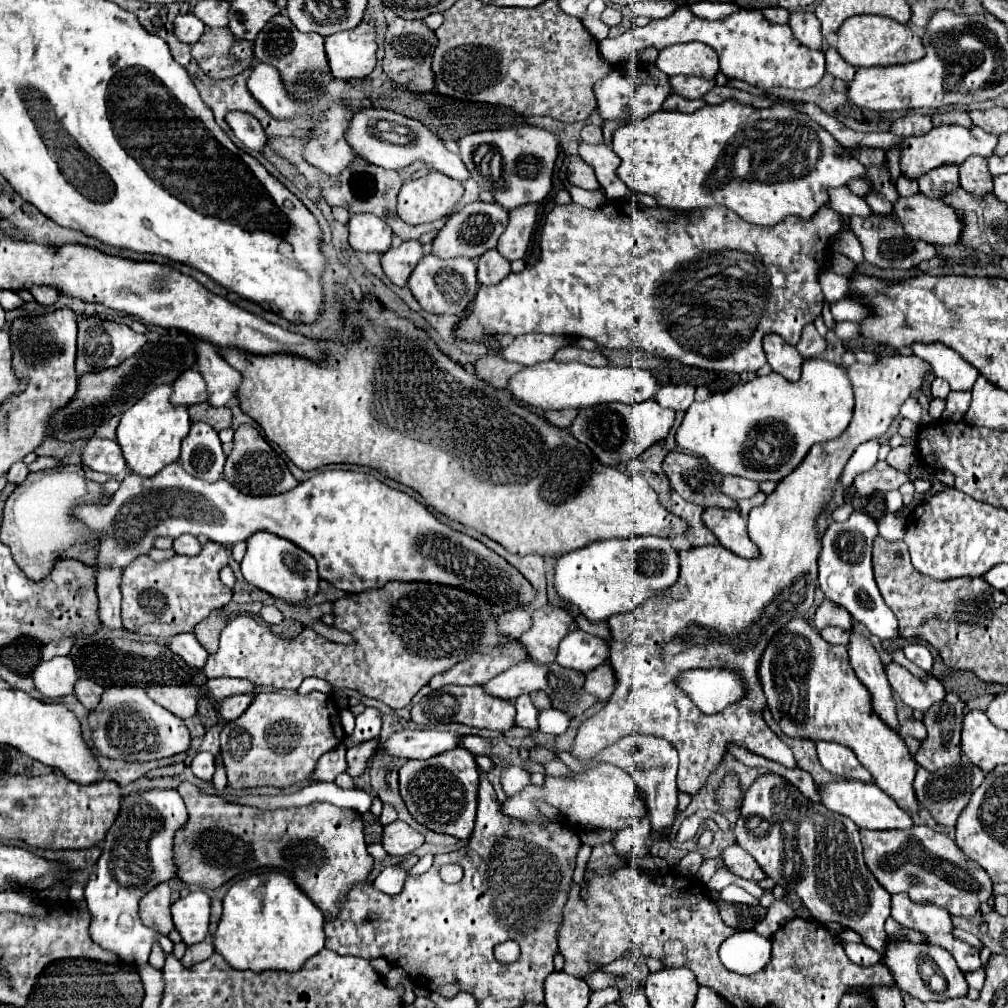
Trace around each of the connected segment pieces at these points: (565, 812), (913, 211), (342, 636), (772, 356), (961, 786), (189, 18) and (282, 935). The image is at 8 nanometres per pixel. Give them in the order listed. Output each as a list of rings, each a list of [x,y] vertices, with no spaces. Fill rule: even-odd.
[[[598,764],[592,770],[574,774],[574,780],[566,778],[546,778],[544,786],[538,788],[530,784],[524,792],[518,796],[506,800],[502,804],[502,810],[506,816],[518,818],[522,822],[528,820],[544,820],[544,816],[534,806],[534,800],[544,800],[552,806],[556,806],[562,814],[560,818],[576,828],[592,830],[592,828],[608,828],[608,830],[624,830],[632,824],[636,824],[644,816],[644,804],[636,792],[636,786],[632,782],[632,776],[626,774],[622,768],[612,764]]]
[[[922,194],[900,198],[894,204],[894,220],[902,222],[906,234],[930,244],[958,244],[962,236],[962,218],[950,204],[930,200]]]
[[[316,622],[316,624],[314,624],[314,630],[316,630],[320,636],[330,638],[332,642],[340,642],[340,644],[354,644],[354,640],[348,636],[348,632],[342,632],[342,630],[338,630],[338,628],[328,628],[328,626],[324,626],[322,622]]]
[[[768,334],[764,338],[764,352],[768,358],[768,364],[774,372],[782,374],[786,380],[796,382],[800,378],[800,366],[804,358],[798,354],[798,350],[790,344],[786,344],[780,336]]]
[[[960,764],[960,766],[948,766],[940,768],[936,772],[928,772],[924,768],[918,768],[914,778],[914,792],[918,802],[932,814],[932,818],[942,826],[954,826],[956,818],[960,816],[962,808],[968,804],[970,794],[982,784],[984,774],[974,764]]]
[[[194,14],[176,16],[176,20],[174,20],[174,34],[178,36],[178,40],[182,40],[186,44],[194,44],[196,40],[200,40],[204,30],[206,30],[206,26]]]
[[[264,872],[254,874],[248,878],[238,880],[222,900],[222,918],[214,932],[214,950],[224,956],[224,960],[234,966],[236,970],[284,970],[284,972],[298,972],[302,964],[316,956],[324,948],[324,916],[310,902],[310,898],[290,880],[290,876],[280,872]]]

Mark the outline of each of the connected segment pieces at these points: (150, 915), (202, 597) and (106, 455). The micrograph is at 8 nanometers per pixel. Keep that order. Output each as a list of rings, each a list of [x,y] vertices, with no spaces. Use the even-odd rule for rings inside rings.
[[[168,884],[156,886],[152,892],[148,892],[138,906],[138,916],[148,928],[154,928],[156,932],[168,936],[174,930],[172,916],[170,916],[170,888]]]
[[[206,542],[196,556],[174,556],[168,560],[154,562],[148,556],[138,556],[132,564],[124,568],[122,574],[122,624],[128,632],[142,636],[160,636],[172,638],[178,632],[192,632],[196,624],[200,624],[212,610],[226,606],[232,600],[232,588],[224,586],[218,578],[220,568],[228,564],[228,550],[218,542]]]
[[[92,436],[90,440],[86,440],[80,458],[84,466],[96,472],[108,472],[112,476],[118,476],[126,470],[126,460],[116,440],[104,440]]]

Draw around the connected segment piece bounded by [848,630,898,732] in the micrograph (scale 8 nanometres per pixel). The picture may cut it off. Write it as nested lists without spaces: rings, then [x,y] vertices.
[[[852,630],[848,652],[850,652],[850,664],[852,664],[858,680],[870,692],[874,714],[878,714],[886,726],[890,726],[894,732],[898,732],[898,708],[896,708],[892,688],[886,680],[884,666],[878,658],[876,650],[872,648],[872,644],[868,642],[866,636],[856,634]]]

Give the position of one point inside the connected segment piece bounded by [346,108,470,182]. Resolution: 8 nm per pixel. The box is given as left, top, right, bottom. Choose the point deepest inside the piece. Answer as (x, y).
(381, 137)

